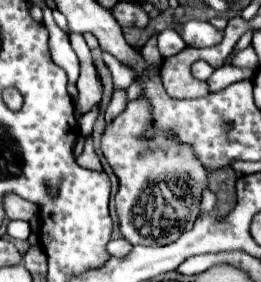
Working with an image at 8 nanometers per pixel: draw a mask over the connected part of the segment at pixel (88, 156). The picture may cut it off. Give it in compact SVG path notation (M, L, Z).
M88 136L86 138L86 146L84 146L84 152L76 158L76 162L82 166L82 168L88 168L88 170L102 170L102 164L100 164L100 158L98 154L94 152L94 146L92 146L92 138Z

